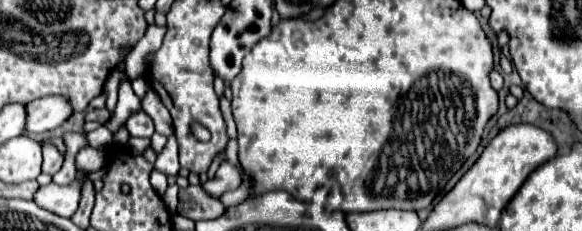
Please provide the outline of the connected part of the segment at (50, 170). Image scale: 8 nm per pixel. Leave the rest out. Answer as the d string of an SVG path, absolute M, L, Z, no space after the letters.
M43 143L43 173L53 175L63 165L63 153L53 143Z

